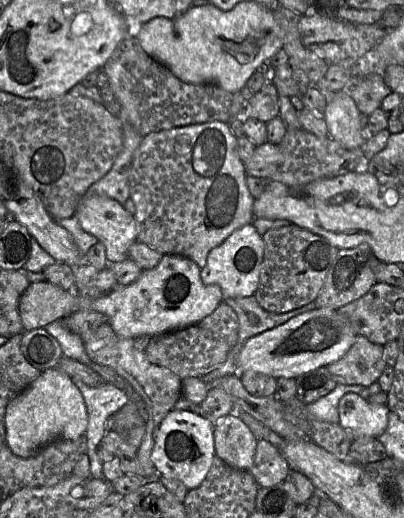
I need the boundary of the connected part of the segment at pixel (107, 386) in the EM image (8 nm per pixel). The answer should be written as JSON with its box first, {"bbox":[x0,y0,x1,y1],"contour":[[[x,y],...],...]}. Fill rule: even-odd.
{"bbox":[71,375,129,480],"contour":[[[99,375],[105,383],[96,387],[87,385],[79,377],[71,379],[82,393],[87,407],[88,426],[84,437],[87,443],[91,477],[104,480],[103,462],[97,452],[98,445],[104,434],[109,431],[109,420],[129,402],[129,396],[124,390]]]}

